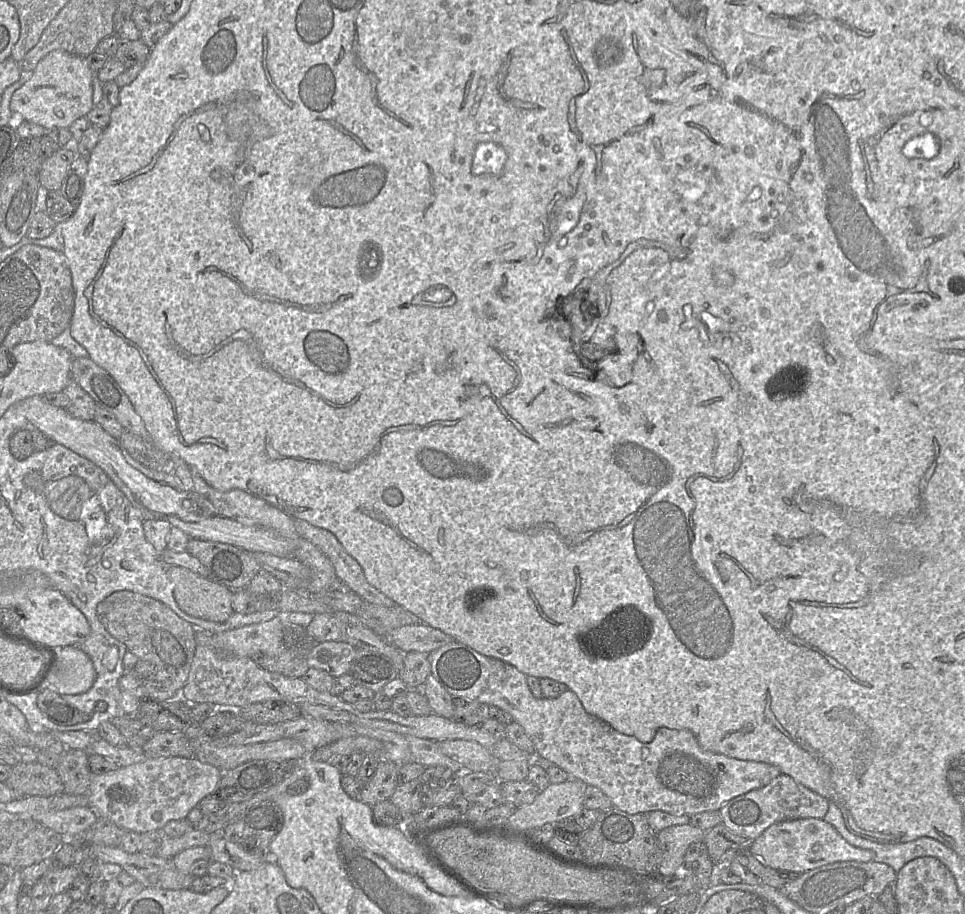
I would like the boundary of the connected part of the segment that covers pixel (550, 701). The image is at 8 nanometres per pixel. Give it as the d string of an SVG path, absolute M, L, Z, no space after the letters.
M452 642L450 644L444 645L430 652L428 654L428 657L431 663L431 674L452 697L460 697L464 699L479 701L488 705L497 706L502 710L508 712L512 716L513 721L516 721L523 727L524 731L533 742L537 755L559 766L561 769L563 769L570 775L570 778L574 778L582 782L584 785L589 784L598 787L599 789L602 790L602 792L605 795L609 797L614 807L619 808L620 810L623 810L629 814L649 813L651 811L660 810L675 816L688 815L690 817L691 815L700 812L717 811L729 800L737 796L740 796L742 794L745 794L751 790L759 789L766 786L771 782L771 780L773 780L782 773L777 766L765 762L741 760L733 757L728 757L724 754L706 751L703 748L701 748L701 746L697 741L696 736L690 730L687 729L676 730L666 727L659 728L655 734L654 739L651 742L648 743L640 742L635 737L620 733L617 730L615 730L612 726L610 726L608 723L587 713L577 695L570 689L563 692L557 698L546 698L546 697L536 698L528 687L526 681L527 675L519 671L513 665L507 664L495 658L482 655L476 652L471 647L460 642Z

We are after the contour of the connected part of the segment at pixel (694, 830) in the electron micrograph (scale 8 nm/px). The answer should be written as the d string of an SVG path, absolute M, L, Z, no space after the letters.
M688 824L673 825L657 833L659 844L658 871L665 877L675 877L683 870L686 850L695 842L703 841L704 830Z

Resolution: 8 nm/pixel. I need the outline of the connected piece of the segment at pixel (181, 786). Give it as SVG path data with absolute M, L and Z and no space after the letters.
M196 757L146 758L138 764L120 767L114 772L94 775L87 792L88 806L96 812L98 818L106 818L126 831L161 831L169 821L186 819L203 798L215 793L222 776L223 771Z

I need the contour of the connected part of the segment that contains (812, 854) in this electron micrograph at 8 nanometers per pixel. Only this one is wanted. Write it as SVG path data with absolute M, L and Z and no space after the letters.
M801 818L774 823L760 836L749 842L752 855L766 866L781 871L802 874L815 868L842 861L869 862L875 854L871 850L849 844L823 818Z

